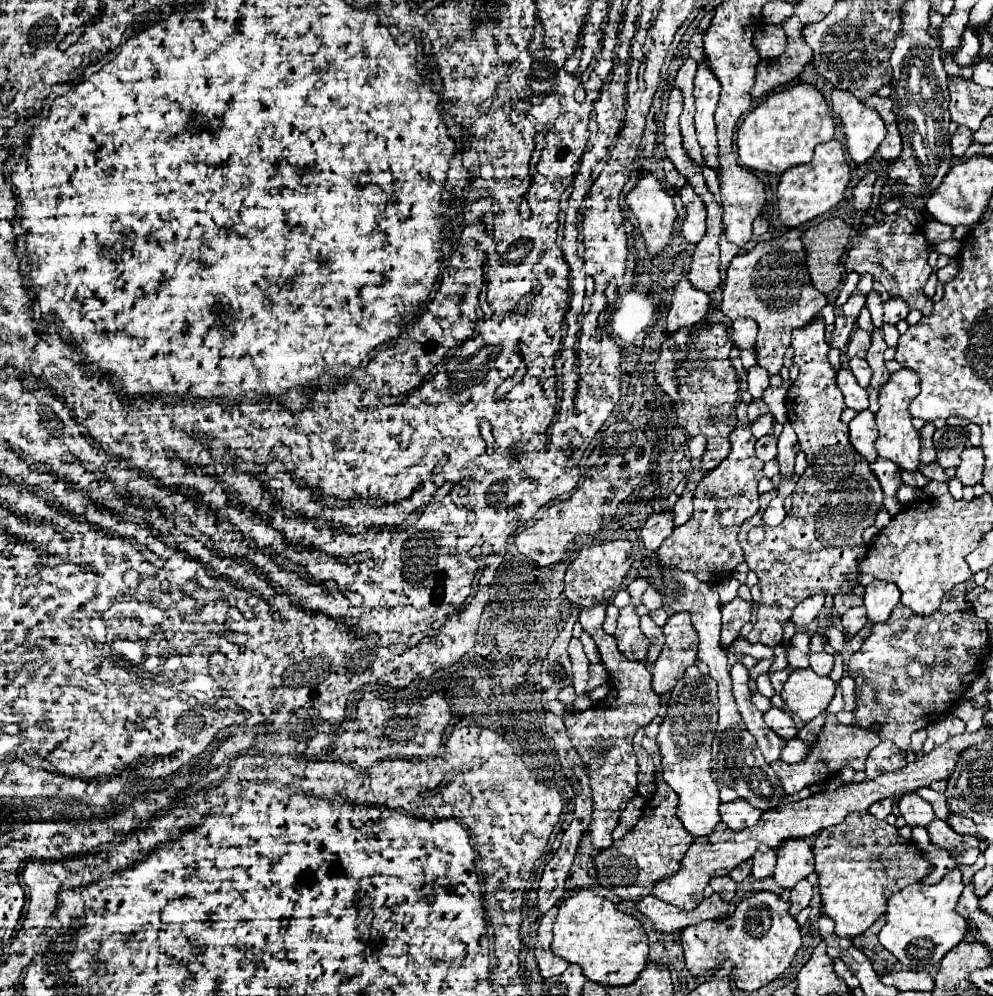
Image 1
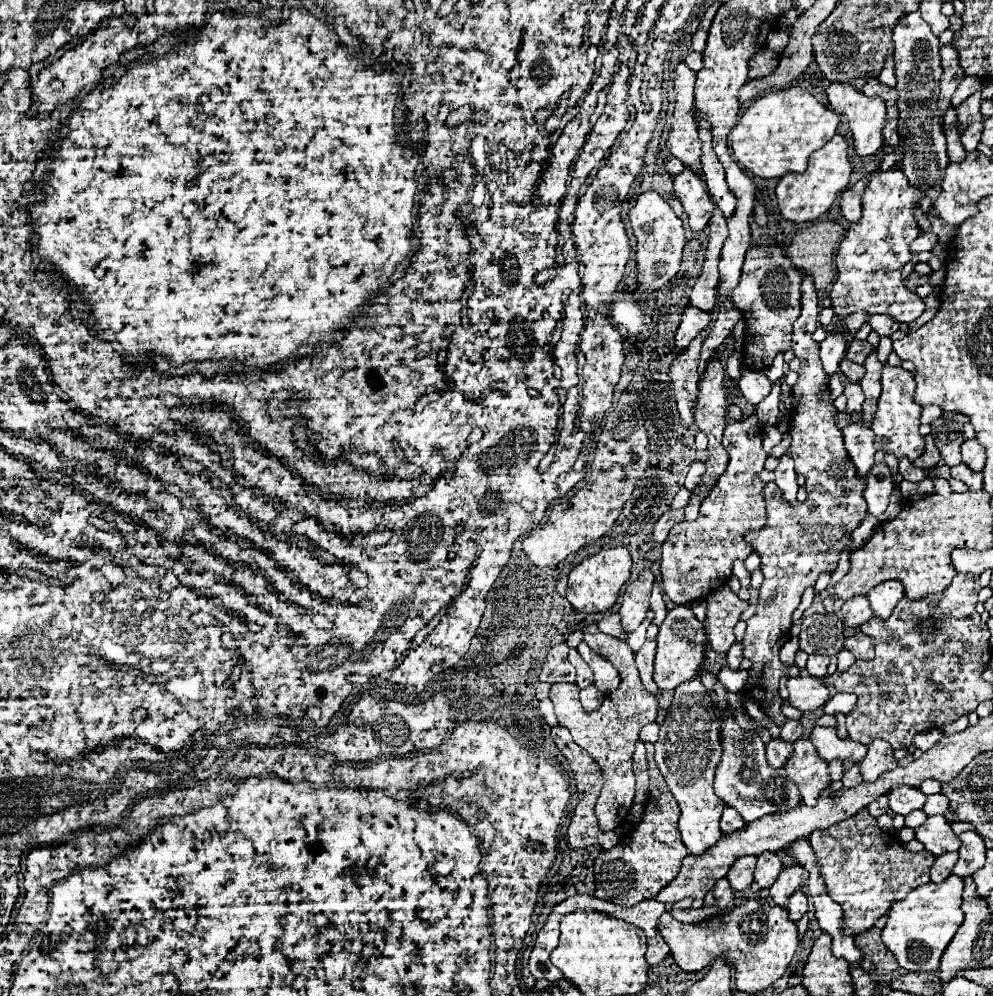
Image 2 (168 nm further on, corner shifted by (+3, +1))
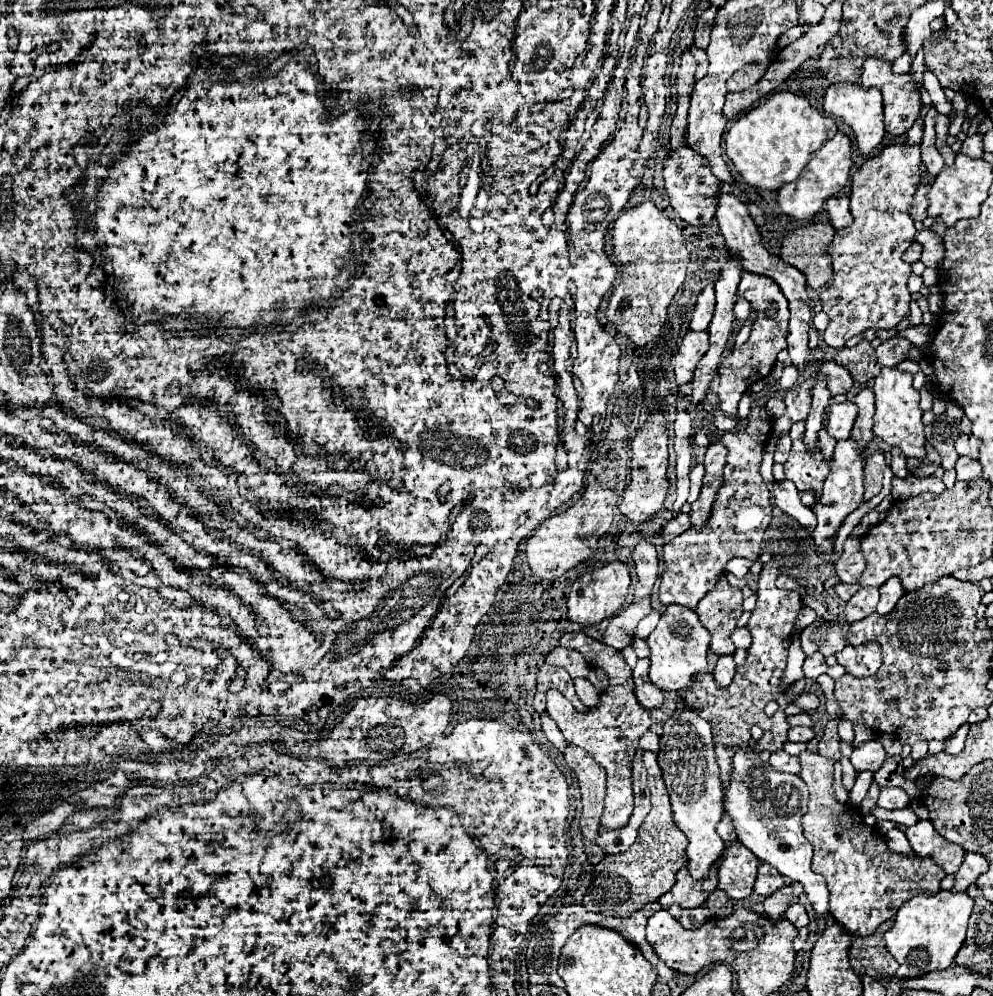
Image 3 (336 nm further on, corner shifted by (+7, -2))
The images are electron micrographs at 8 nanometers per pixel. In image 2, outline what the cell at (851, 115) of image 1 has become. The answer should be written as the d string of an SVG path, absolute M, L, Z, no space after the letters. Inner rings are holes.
M830 84L826 90L828 102L834 112L844 112L854 136L854 152L858 156L870 156L882 146L882 126L886 108L880 98L868 98L852 86Z

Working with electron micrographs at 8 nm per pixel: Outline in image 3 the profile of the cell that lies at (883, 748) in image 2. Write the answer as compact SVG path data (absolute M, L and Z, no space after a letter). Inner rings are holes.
M866 741L858 747L854 747L854 753L850 757L854 769L858 773L862 771L878 771L886 759L886 751L878 741Z

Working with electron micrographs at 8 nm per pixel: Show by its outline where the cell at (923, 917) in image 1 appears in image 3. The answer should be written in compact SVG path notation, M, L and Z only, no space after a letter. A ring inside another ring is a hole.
M940 891L936 895L916 895L900 907L894 927L886 931L886 947L898 959L898 977L920 977L936 969L948 969L954 963L958 949L966 939L968 919L972 915L974 899L968 893Z

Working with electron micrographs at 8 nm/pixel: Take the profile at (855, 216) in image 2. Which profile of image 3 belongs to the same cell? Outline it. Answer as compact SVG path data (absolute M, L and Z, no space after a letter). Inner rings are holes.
M838 195L838 197L828 199L828 215L830 215L830 223L834 229L844 229L852 223L848 203L850 203L850 199L846 195Z

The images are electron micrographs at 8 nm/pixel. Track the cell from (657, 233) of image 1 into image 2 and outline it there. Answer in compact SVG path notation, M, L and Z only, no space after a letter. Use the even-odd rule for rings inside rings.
M648 190L636 198L636 204L630 210L630 224L638 240L638 250L636 250L638 290L634 292L634 298L646 300L648 296L642 296L644 292L658 290L678 274L684 248L684 226L682 220L670 208L670 204L654 190Z

